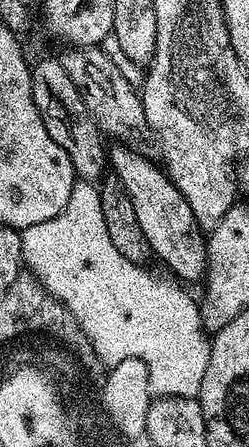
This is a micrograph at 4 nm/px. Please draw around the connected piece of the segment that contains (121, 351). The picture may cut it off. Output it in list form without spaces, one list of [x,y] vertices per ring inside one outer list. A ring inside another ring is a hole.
[[[75,182],[72,189],[72,197],[68,197],[68,205],[56,217],[44,221],[40,225],[32,225],[22,231],[22,261],[25,270],[39,280],[46,288],[48,294],[56,298],[66,307],[77,323],[77,330],[87,335],[92,351],[98,355],[103,364],[113,365],[125,359],[138,359],[150,370],[150,390],[155,396],[169,397],[171,395],[197,396],[200,385],[204,381],[204,373],[208,369],[210,360],[210,339],[202,325],[202,312],[199,304],[177,282],[169,283],[158,275],[149,271],[149,266],[128,261],[128,257],[122,256],[112,245],[112,237],[108,237],[108,229],[104,225],[104,213],[100,209],[99,188],[93,182]]]

